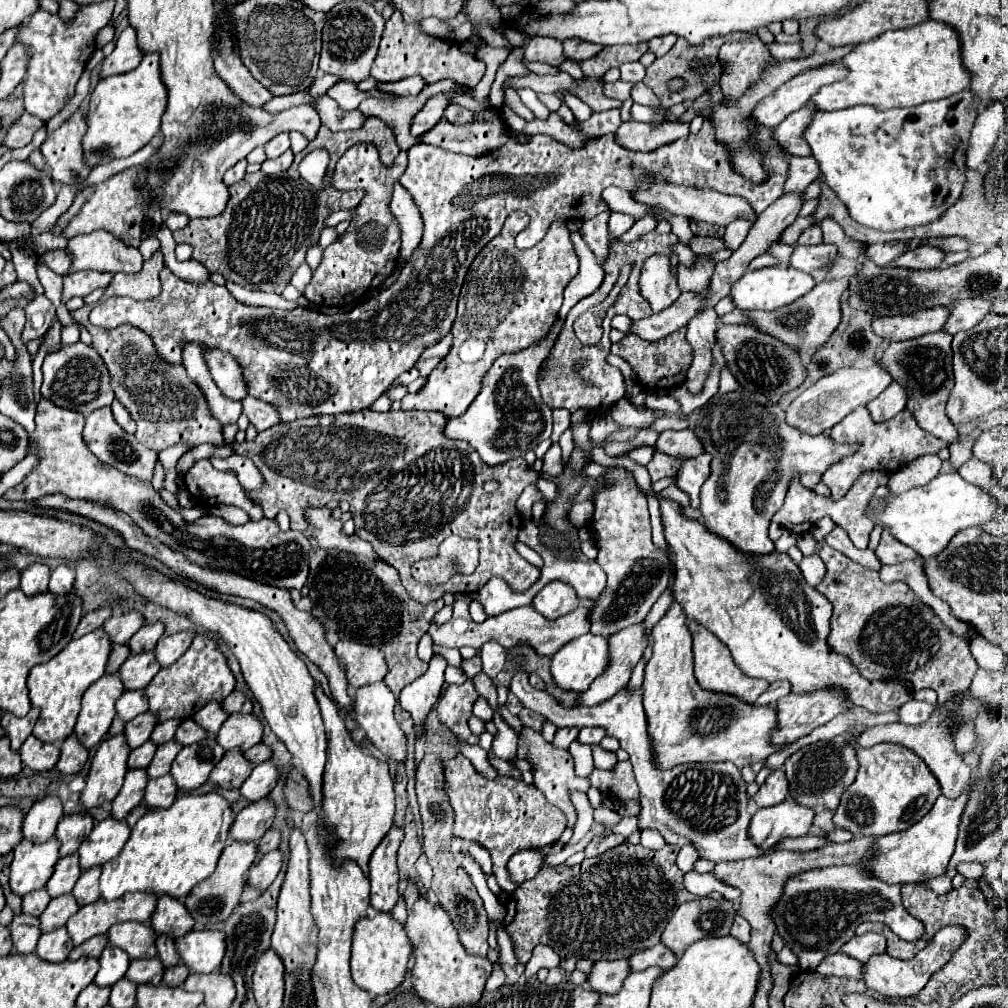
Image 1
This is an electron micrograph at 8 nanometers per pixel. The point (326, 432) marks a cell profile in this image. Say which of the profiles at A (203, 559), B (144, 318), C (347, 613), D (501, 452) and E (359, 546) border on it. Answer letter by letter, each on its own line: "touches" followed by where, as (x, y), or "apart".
A: touches (299, 531)
B: touches (324, 414)
C: touches (405, 588)
D: touches (475, 448)
E: touches (306, 519)

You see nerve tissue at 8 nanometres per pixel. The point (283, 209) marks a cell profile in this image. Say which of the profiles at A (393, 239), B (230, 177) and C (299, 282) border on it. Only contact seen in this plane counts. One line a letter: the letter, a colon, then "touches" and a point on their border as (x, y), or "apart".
A: touches (350, 188)
B: touches (238, 181)
C: touches (295, 271)

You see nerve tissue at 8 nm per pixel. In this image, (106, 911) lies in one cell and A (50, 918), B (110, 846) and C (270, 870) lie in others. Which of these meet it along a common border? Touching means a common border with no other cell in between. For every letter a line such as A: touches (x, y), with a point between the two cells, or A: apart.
A: touches (71, 916)
B: apart
C: apart

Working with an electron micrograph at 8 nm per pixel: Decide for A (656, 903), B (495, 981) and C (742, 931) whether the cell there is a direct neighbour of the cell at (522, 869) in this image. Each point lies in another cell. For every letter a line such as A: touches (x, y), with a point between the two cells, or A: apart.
A: touches (532, 877)
B: apart
C: apart

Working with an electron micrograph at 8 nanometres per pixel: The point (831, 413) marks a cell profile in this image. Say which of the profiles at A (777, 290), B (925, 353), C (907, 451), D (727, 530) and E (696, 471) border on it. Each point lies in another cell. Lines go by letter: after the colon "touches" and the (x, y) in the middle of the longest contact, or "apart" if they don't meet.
A: apart
B: touches (886, 369)
C: touches (848, 413)
D: touches (797, 428)
E: apart

